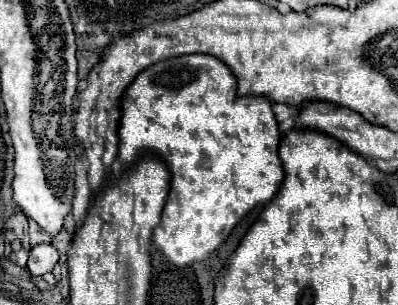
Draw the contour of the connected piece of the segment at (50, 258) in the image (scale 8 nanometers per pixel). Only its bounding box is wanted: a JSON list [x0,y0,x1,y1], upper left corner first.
[28,244,58,276]

